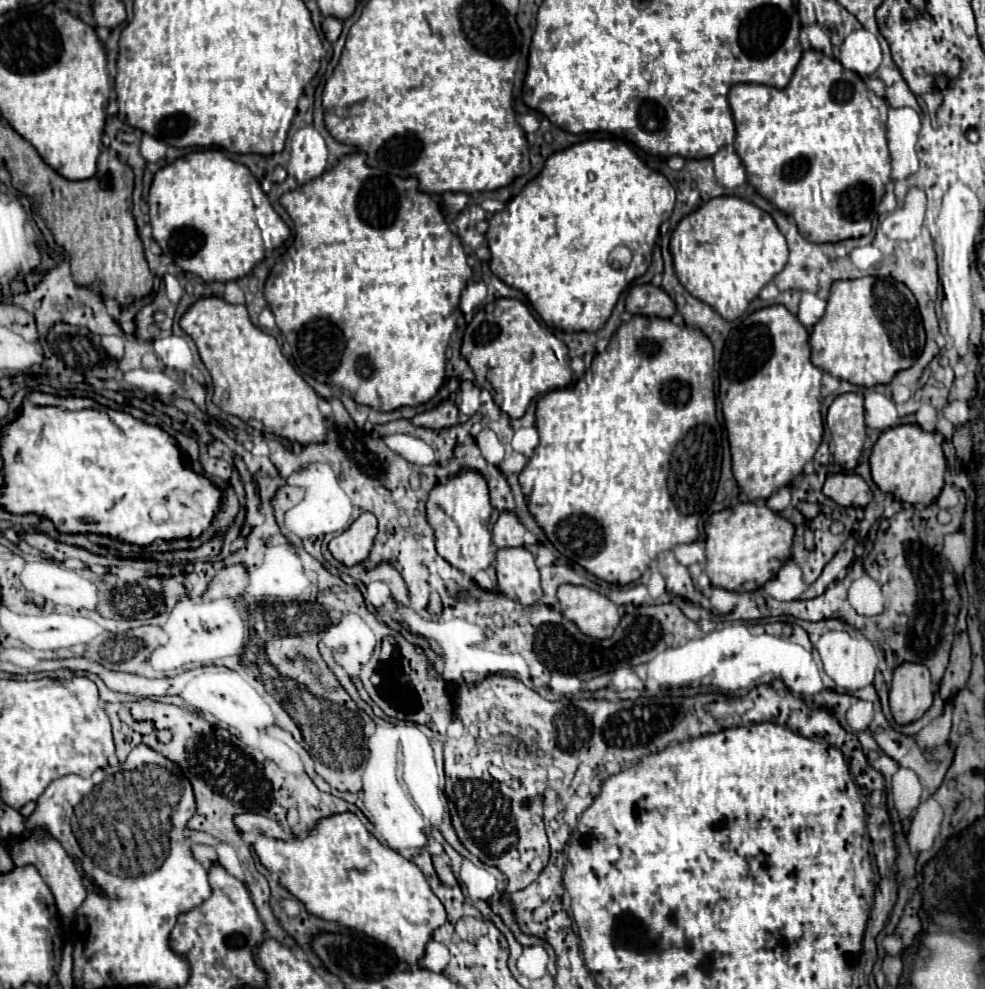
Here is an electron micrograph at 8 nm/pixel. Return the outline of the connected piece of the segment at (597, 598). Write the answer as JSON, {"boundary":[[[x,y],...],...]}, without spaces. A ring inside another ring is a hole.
{"boundary":[[[560,585],[557,589],[557,603],[562,615],[576,623],[576,627],[592,637],[592,639],[606,639],[612,637],[620,615],[618,607],[604,595],[576,585]]]}

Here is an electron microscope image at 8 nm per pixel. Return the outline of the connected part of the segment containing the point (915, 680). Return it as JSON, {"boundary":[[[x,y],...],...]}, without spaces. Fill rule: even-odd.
{"boundary":[[[902,663],[890,687],[890,711],[896,723],[918,721],[932,705],[932,681],[926,665]]]}

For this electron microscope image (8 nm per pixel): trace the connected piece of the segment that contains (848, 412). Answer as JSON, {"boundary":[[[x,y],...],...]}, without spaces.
{"boundary":[[[858,393],[838,395],[828,407],[826,423],[832,433],[830,453],[834,461],[852,471],[858,465],[862,445],[866,439],[866,423],[864,423],[864,397]]]}

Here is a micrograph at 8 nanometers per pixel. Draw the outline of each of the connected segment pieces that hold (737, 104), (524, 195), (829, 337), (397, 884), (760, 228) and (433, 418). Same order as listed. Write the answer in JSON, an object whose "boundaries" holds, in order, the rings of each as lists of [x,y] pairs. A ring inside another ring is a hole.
{"boundaries":[[[[804,51],[802,59],[794,71],[794,77],[790,79],[788,87],[776,89],[768,85],[754,85],[754,83],[740,83],[734,85],[728,93],[728,103],[734,115],[736,123],[736,141],[734,149],[738,157],[742,159],[748,175],[748,183],[752,181],[754,189],[768,201],[772,201],[782,213],[794,217],[798,231],[802,237],[814,243],[834,243],[834,241],[844,241],[844,239],[854,239],[854,237],[864,237],[872,229],[872,219],[876,217],[878,203],[886,191],[886,183],[890,181],[890,153],[886,145],[886,117],[888,117],[888,103],[882,97],[876,97],[874,91],[868,91],[866,83],[858,77],[858,73],[844,69],[836,59],[822,55],[820,51]]],[[[590,139],[590,141],[584,141],[584,143],[576,143],[564,151],[558,151],[554,155],[548,157],[542,173],[532,179],[518,197],[514,197],[512,201],[508,201],[508,205],[500,211],[500,213],[494,213],[492,219],[488,221],[490,223],[490,229],[486,233],[486,239],[488,239],[488,247],[490,247],[490,253],[492,253],[492,259],[490,259],[490,269],[492,273],[504,281],[506,285],[522,291],[528,301],[532,303],[532,307],[536,309],[536,313],[542,317],[542,321],[552,327],[552,329],[560,329],[560,331],[588,331],[588,333],[594,333],[598,331],[606,319],[610,317],[620,293],[636,279],[636,277],[642,277],[646,273],[646,269],[650,267],[650,261],[652,261],[652,247],[656,243],[656,237],[658,237],[658,231],[660,231],[660,225],[664,219],[670,217],[672,209],[674,209],[674,201],[676,201],[676,193],[674,193],[674,187],[668,183],[668,179],[658,173],[658,171],[652,171],[648,169],[640,159],[632,147],[623,141],[612,141],[612,139]],[[616,245],[626,245],[630,251],[632,251],[632,263],[626,267],[626,269],[614,269],[610,265],[610,251],[616,247]]],[[[860,277],[850,281],[834,281],[830,287],[828,307],[824,317],[810,333],[812,361],[818,369],[828,371],[836,379],[844,379],[858,387],[874,387],[890,383],[898,371],[910,369],[924,349],[924,325],[912,291],[892,277]]],[[[354,813],[322,817],[304,837],[290,841],[256,835],[254,851],[312,915],[364,931],[390,945],[408,965],[418,963],[434,929],[446,921],[444,905],[432,893],[424,873],[394,849],[382,847]]],[[[716,197],[696,211],[688,213],[672,233],[670,251],[676,276],[686,287],[686,291],[692,297],[710,305],[726,321],[738,319],[746,311],[750,301],[760,293],[760,289],[768,285],[788,261],[786,239],[782,237],[774,219],[740,197]]],[[[442,401],[438,407],[420,413],[412,419],[412,423],[416,427],[428,427],[428,429],[448,429],[450,425],[458,425],[458,409],[454,407],[454,403]]]]}

